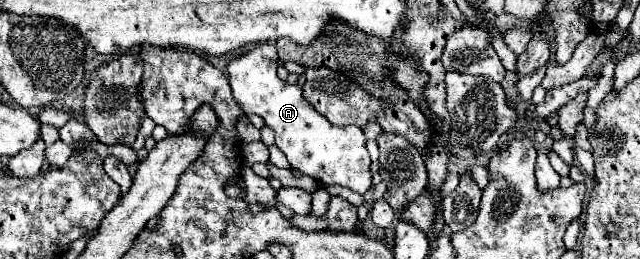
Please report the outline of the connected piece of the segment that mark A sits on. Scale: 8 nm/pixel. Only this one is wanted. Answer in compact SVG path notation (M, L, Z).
M272 42L258 44L248 52L236 56L228 64L228 80L234 100L246 114L258 114L276 134L276 146L284 152L290 166L322 186L340 184L358 194L366 194L372 188L370 154L366 150L366 138L358 126L334 126L304 98L300 84L286 84L276 76L278 54Z

